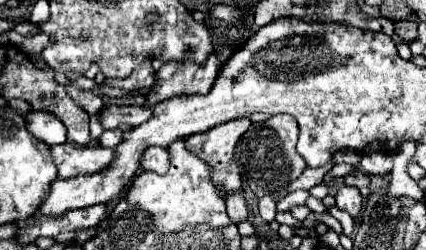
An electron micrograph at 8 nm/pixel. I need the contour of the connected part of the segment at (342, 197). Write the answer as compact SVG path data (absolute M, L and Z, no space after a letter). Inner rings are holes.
M341 186L341 188L337 190L337 194L335 194L337 208L349 212L353 218L355 218L355 216L359 214L359 210L361 210L361 200L363 200L363 198L361 198L359 190L353 188L353 186Z

